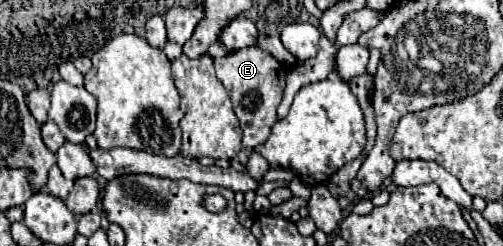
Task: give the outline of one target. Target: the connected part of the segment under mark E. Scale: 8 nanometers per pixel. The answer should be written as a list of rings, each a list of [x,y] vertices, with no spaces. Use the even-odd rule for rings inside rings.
[[[248,46],[242,50],[230,52],[222,58],[216,58],[214,66],[216,66],[216,74],[222,80],[224,88],[230,90],[234,112],[244,130],[242,144],[248,148],[264,144],[270,136],[272,124],[276,122],[276,108],[280,104],[282,90],[284,90],[286,66],[280,64],[270,52],[258,46]]]

